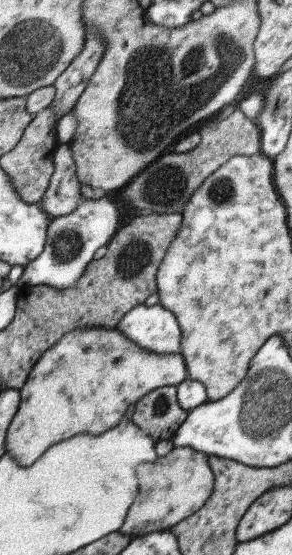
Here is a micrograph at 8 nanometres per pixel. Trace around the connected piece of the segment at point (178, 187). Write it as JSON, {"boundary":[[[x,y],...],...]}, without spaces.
{"boundary":[[[234,110],[227,118],[218,122],[207,123],[206,126],[200,129],[201,141],[197,148],[185,154],[177,154],[168,152],[160,156],[155,162],[152,162],[148,167],[144,168],[132,182],[128,183],[117,192],[111,193],[117,201],[121,201],[122,205],[128,203],[138,210],[152,210],[156,214],[174,214],[178,210],[182,210],[188,202],[192,193],[211,176],[224,162],[234,156],[251,156],[261,153],[261,134],[257,124],[248,120],[241,110]]]}

